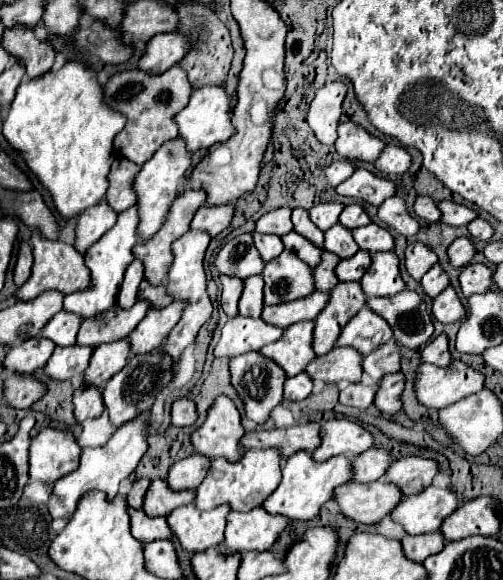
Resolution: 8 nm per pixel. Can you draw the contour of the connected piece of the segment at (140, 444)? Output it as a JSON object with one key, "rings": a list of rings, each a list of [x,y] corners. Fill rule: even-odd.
{"rings":[[[139,414],[135,420],[125,422],[123,426],[117,428],[117,432],[109,438],[109,442],[105,446],[99,448],[83,448],[81,454],[81,466],[67,474],[65,478],[61,478],[57,484],[53,484],[53,496],[49,500],[49,512],[53,518],[67,518],[75,512],[75,506],[79,502],[79,498],[87,492],[87,490],[103,490],[107,492],[109,498],[113,498],[119,490],[121,480],[125,480],[139,464],[141,456],[147,452],[147,414]]]}

